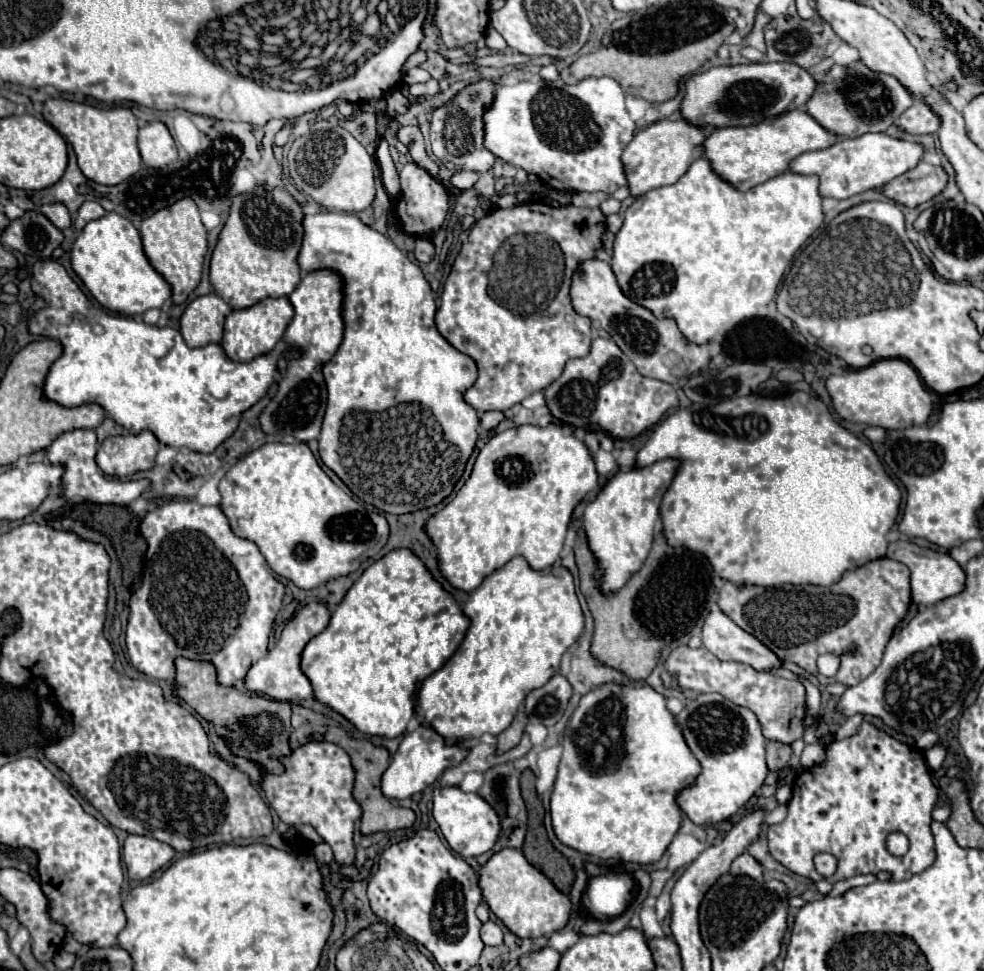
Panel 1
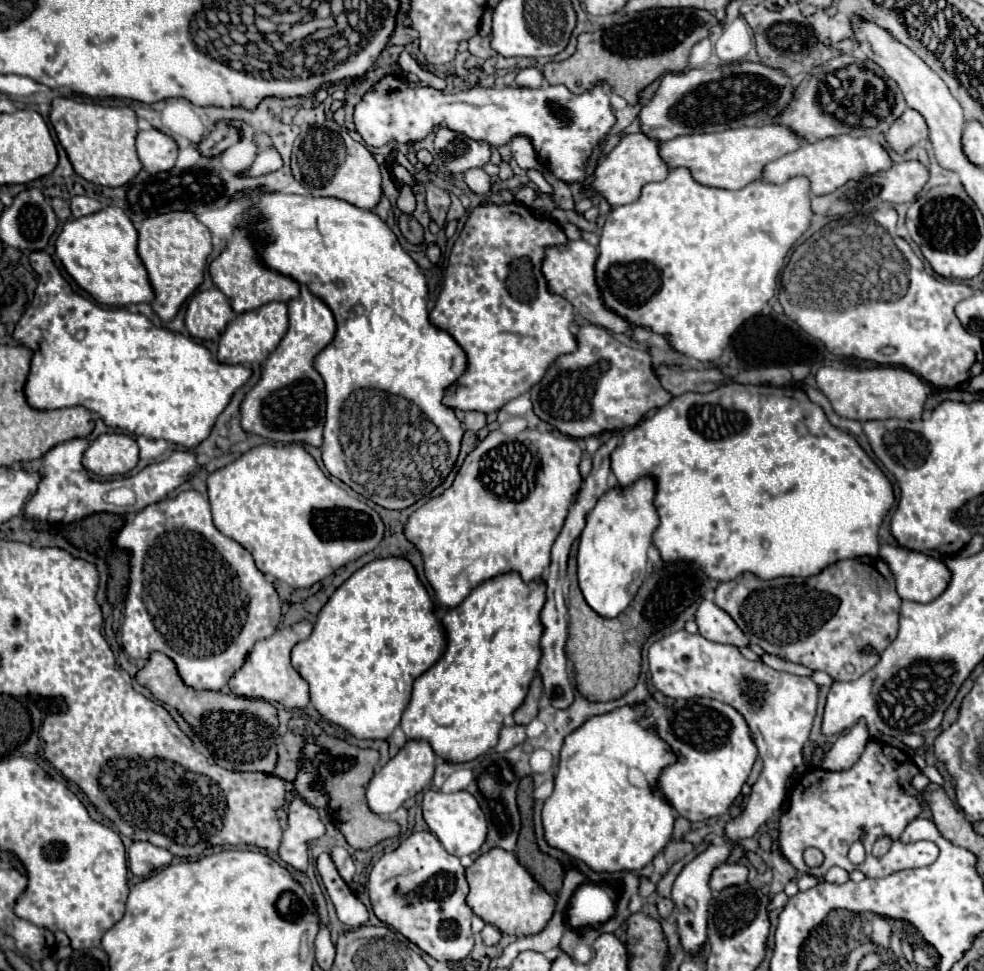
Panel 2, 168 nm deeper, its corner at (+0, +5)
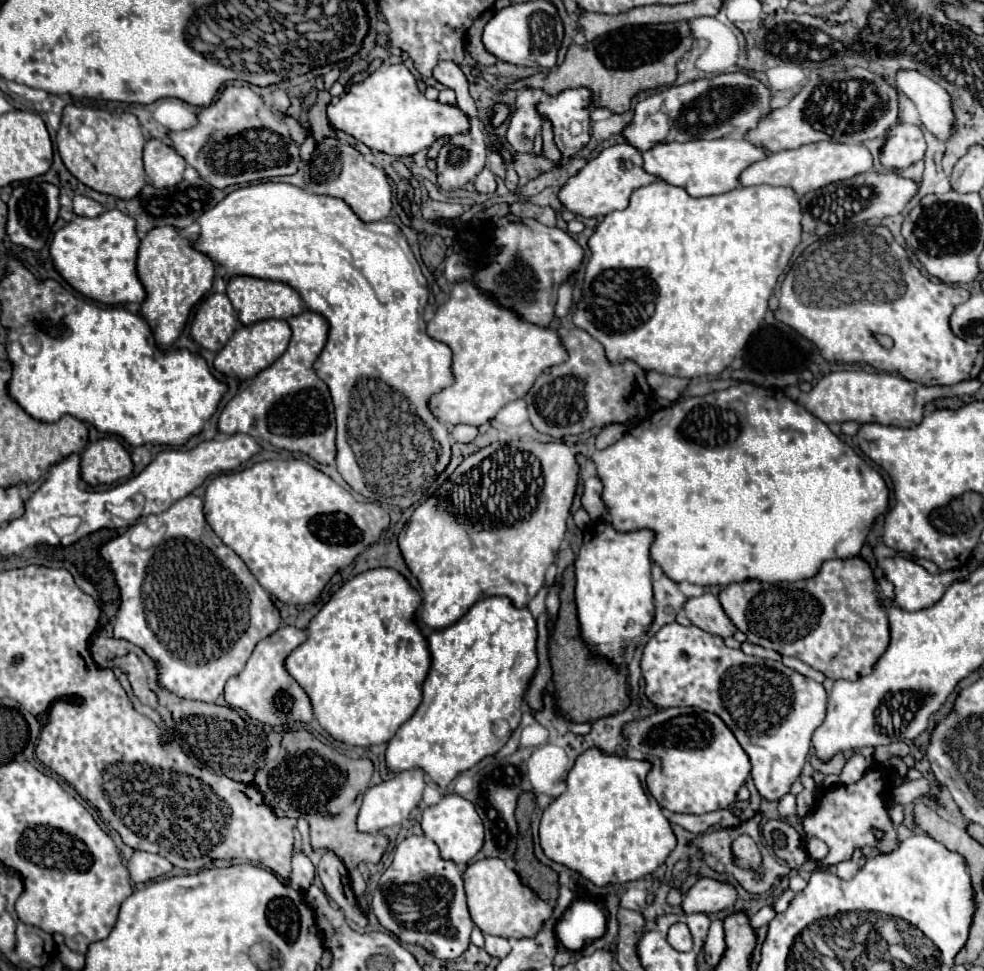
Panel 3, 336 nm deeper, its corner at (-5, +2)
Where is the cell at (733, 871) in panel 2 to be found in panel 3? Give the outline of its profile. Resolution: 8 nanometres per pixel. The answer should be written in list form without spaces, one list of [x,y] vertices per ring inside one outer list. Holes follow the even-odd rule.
[[[703,877],[699,879],[683,899],[685,913],[715,913],[733,907],[737,891],[731,883]]]

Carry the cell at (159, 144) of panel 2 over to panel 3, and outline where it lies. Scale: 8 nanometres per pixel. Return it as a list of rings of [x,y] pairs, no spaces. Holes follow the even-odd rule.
[[[149,139],[143,149],[145,173],[155,187],[173,187],[183,177],[185,159],[159,139]]]

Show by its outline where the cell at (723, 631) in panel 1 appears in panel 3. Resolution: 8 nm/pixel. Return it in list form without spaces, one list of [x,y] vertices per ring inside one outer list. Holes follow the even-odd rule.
[[[703,593],[701,597],[691,597],[685,603],[685,613],[693,625],[697,625],[699,629],[711,635],[727,639],[737,633],[737,627],[725,615],[719,599],[711,593]]]

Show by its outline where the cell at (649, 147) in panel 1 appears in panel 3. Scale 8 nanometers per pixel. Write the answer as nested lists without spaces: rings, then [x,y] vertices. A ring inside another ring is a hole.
[[[617,143],[603,149],[601,155],[591,159],[579,175],[571,177],[559,191],[561,203],[579,217],[605,217],[611,211],[625,209],[635,189],[657,181],[655,175],[643,169],[643,155],[631,143]]]

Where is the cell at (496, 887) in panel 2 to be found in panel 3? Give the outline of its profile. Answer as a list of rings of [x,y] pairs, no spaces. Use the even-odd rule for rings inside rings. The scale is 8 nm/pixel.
[[[487,857],[487,859],[471,863],[465,869],[463,879],[465,879],[465,893],[467,893],[471,919],[483,933],[499,935],[507,939],[535,937],[537,931],[553,913],[553,907],[547,901],[539,899],[533,889],[523,885],[519,875],[513,869],[509,869],[505,861],[499,857]]]

